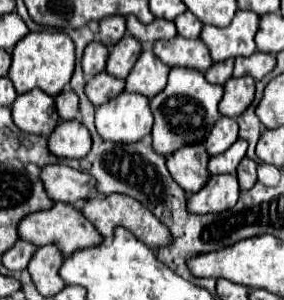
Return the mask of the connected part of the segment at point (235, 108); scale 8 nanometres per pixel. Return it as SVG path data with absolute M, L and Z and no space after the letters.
M231 77L231 81L225 83L225 95L219 103L219 111L221 115L237 119L247 111L253 99L255 99L253 77Z

